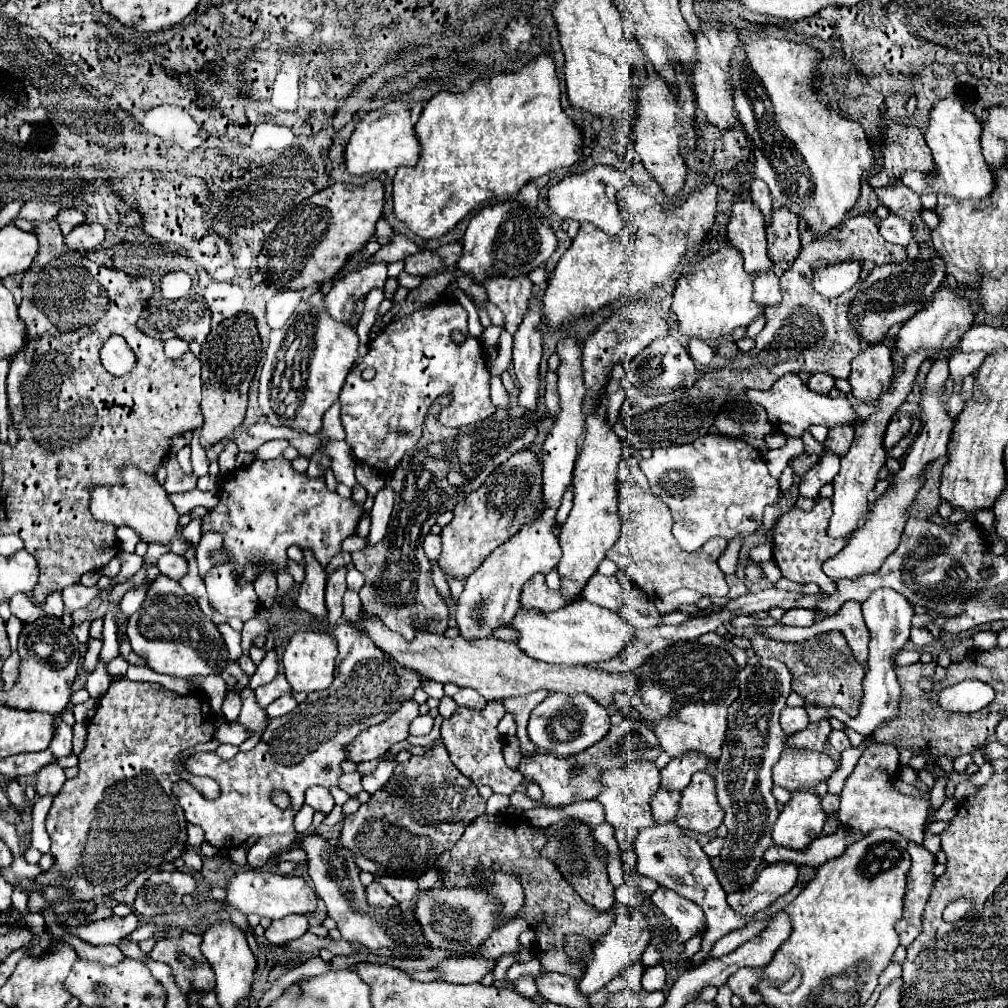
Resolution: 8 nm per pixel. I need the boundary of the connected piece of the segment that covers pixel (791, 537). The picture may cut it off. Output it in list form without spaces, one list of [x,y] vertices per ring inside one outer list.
[[[817,498],[811,512],[803,512],[797,506],[785,512],[779,524],[775,526],[775,536],[773,536],[773,558],[781,568],[781,574],[787,580],[793,580],[797,584],[815,582],[821,588],[821,592],[827,592],[827,594],[835,592],[835,584],[823,574],[821,566],[825,560],[833,558],[845,546],[845,540],[835,540],[827,536],[829,518],[831,518],[831,500]]]

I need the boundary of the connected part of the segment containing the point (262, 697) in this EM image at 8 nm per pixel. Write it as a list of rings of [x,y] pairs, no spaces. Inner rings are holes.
[[[277,674],[275,680],[271,680],[269,684],[265,686],[259,686],[255,690],[255,698],[257,698],[257,704],[259,706],[269,706],[273,700],[277,700],[281,694],[289,692],[289,684],[287,680],[283,678],[283,674]]]

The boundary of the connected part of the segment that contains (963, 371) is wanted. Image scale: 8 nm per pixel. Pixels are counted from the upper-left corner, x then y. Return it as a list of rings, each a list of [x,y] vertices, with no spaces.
[[[985,352],[955,353],[949,361],[949,372],[954,383],[959,383],[964,378],[977,371],[987,354]]]

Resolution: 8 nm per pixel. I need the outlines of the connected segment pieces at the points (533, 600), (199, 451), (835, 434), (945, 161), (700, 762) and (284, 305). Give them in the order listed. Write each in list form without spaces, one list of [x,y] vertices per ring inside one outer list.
[[[535,574],[523,588],[521,604],[527,610],[535,608],[539,612],[553,612],[553,610],[563,608],[567,602],[561,598],[559,592],[547,588],[543,574]]]
[[[191,444],[191,466],[193,466],[193,474],[195,476],[205,476],[207,468],[209,468],[209,460],[207,460],[207,450],[201,448],[199,444]]]
[[[849,426],[831,428],[827,434],[827,440],[823,442],[823,452],[831,450],[833,454],[839,454],[841,458],[847,454],[847,448],[851,446],[851,442],[853,442],[853,430]]]
[[[949,98],[939,100],[931,110],[931,122],[925,132],[925,140],[927,140],[927,146],[931,148],[937,172],[935,174],[905,172],[901,182],[917,194],[925,194],[925,192],[947,194],[957,200],[989,198],[991,192],[995,190],[995,182],[993,182],[993,172],[981,154],[979,134],[981,134],[981,122],[969,110],[965,110],[955,100],[949,100]]]
[[[687,752],[679,758],[673,758],[663,770],[661,770],[661,788],[663,790],[675,790],[681,792],[689,782],[691,776],[699,770],[707,770],[711,762],[699,754],[699,752]]]
[[[283,290],[279,294],[275,294],[269,302],[267,302],[267,324],[271,330],[283,328],[285,322],[289,320],[289,316],[295,312],[297,304],[303,300],[303,292],[293,292],[293,290]]]

